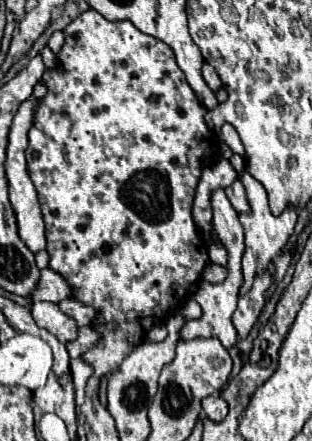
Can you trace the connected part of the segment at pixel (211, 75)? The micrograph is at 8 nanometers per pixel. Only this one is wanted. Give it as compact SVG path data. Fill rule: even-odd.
M204 62L204 66L202 66L202 76L204 76L206 84L208 84L214 92L222 86L222 82L220 82L220 78L218 78L218 72L216 72L208 62Z

